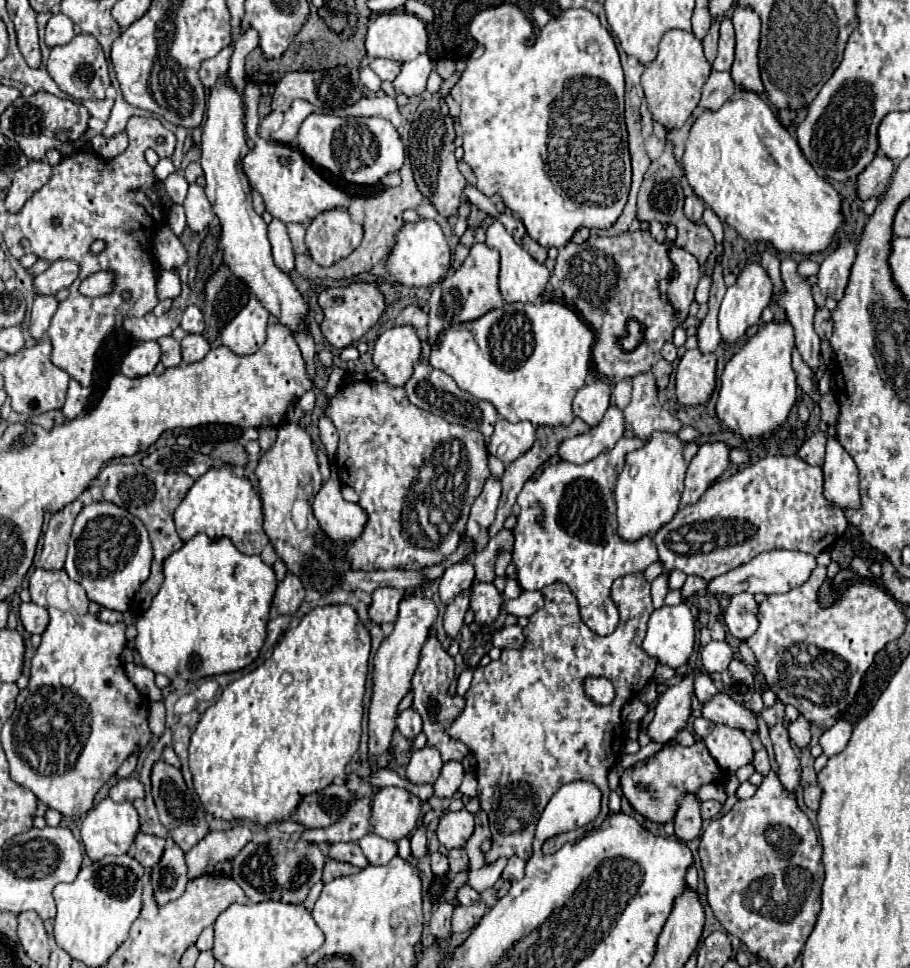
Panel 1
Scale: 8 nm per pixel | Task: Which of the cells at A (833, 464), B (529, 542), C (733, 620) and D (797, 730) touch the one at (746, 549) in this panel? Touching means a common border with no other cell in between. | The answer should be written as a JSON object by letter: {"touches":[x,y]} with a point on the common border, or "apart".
{"A":{"touches":[824,492]},"B":{"touches":[655,546]},"C":"apart","D":"apart"}

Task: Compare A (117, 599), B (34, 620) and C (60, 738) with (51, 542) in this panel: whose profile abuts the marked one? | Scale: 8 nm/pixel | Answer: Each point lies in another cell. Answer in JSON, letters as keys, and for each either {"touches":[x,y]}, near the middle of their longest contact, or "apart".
{"A":{"touches":[69,536]},"B":"apart","C":{"touches":[48,570]}}

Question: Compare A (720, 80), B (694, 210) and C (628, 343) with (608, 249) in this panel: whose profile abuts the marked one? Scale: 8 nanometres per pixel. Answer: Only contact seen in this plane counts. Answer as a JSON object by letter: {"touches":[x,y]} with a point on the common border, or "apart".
{"A":"apart","B":"apart","C":{"touches":[624,333]}}

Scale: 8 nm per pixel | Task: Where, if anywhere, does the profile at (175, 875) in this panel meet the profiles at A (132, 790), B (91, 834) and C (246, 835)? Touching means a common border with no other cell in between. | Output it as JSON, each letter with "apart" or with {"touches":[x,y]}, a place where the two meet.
{"A":"apart","B":"apart","C":{"touches":[187,866]}}

